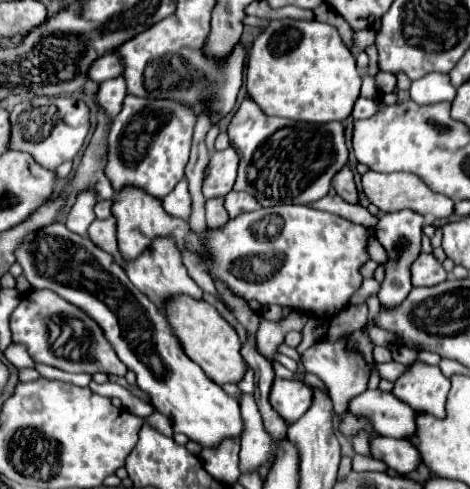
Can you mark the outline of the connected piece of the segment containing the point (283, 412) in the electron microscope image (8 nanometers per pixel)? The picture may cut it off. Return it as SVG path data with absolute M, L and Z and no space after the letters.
M276 378L270 392L272 406L276 406L276 412L286 422L294 422L300 416L304 416L304 412L308 412L308 408L312 406L312 398L314 398L312 388L296 378L292 380Z

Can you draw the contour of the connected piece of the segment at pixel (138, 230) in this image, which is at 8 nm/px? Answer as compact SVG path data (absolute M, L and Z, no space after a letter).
M124 188L120 194L116 194L116 202L114 202L114 206L112 206L112 212L114 212L116 220L118 220L118 250L120 250L120 256L122 256L126 262L132 262L132 260L136 260L142 252L146 252L156 236L170 236L170 238L174 238L176 248L178 248L180 254L182 254L182 262L184 262L184 266L188 268L190 278L192 278L194 282L206 284L204 288L210 288L212 294L216 292L214 282L208 278L208 272L204 270L204 264L202 264L200 256L196 256L196 252L188 250L188 246L186 246L186 238L184 238L184 236L188 236L190 226L186 224L186 220L170 216L170 214L162 208L162 202L160 202L158 198L146 194L146 192L140 190L140 188Z

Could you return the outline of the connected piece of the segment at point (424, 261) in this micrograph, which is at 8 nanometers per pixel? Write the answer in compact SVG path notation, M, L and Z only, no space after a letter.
M420 254L412 266L412 286L436 286L446 280L446 272L442 264L432 254Z

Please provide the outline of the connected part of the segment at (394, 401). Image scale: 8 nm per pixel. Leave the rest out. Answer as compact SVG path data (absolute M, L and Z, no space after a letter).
M380 388L356 396L356 400L350 404L350 412L370 418L380 436L412 438L418 430L418 412L408 408L408 404L398 400L392 392L382 392Z

